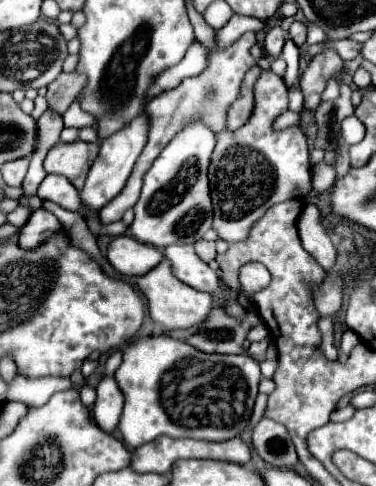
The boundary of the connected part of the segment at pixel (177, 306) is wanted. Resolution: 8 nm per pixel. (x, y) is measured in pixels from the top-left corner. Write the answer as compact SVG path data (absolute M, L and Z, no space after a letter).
M163 259L157 267L153 267L147 275L129 277L133 285L139 287L139 291L145 295L149 303L149 315L157 325L163 325L163 329L189 329L193 325L199 325L207 313L209 313L209 295L195 291L193 287L187 287L185 283L179 283L175 275L171 275L171 263Z

